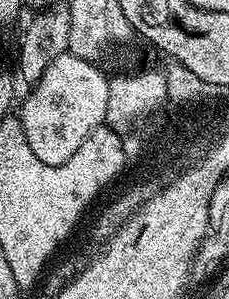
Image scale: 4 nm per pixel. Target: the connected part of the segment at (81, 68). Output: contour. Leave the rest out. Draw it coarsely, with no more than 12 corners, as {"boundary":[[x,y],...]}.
{"boundary":[[72,52],[17,112],[29,150],[68,161],[105,121],[109,76]]}

